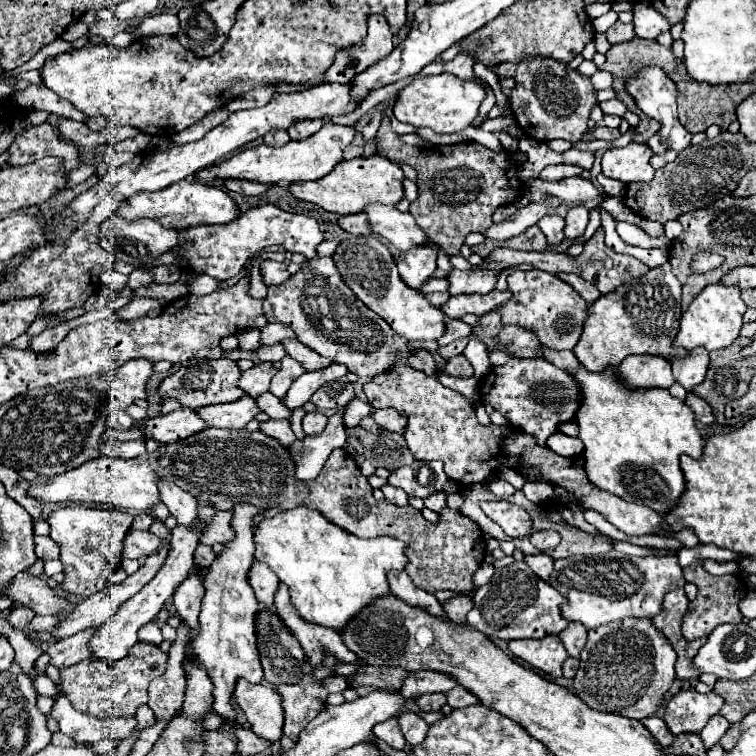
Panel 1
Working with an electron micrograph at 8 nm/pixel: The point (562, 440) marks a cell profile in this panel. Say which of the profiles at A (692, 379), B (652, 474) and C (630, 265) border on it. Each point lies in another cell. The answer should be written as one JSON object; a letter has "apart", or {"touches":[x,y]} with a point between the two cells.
{"A":"apart","B":{"touches":[583,444]},"C":"apart"}

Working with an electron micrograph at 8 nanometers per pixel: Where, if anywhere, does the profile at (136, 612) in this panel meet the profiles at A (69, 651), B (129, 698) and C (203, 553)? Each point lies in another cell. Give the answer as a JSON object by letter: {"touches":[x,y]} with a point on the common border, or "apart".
{"A":{"touches":[90,641]},"B":{"touches":[119,658]},"C":{"touches":[194,551]}}

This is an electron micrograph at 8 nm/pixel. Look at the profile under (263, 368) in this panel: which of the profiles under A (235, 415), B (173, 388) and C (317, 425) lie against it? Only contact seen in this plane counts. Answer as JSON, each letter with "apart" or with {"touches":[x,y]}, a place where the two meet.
{"A":{"touches":[251,396]},"B":{"touches":[240,385]},"C":"apart"}

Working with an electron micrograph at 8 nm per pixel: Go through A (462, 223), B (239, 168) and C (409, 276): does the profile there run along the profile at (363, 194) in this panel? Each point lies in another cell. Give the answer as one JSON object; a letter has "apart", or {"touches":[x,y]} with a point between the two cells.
{"A":{"touches":[388,158]},"B":{"touches":[318,178]},"C":"apart"}

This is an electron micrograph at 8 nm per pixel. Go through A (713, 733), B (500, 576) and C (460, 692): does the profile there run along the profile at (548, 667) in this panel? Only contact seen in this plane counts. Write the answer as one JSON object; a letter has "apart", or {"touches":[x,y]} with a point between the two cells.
{"A":"apart","B":{"touches":[533,638]},"C":"apart"}

